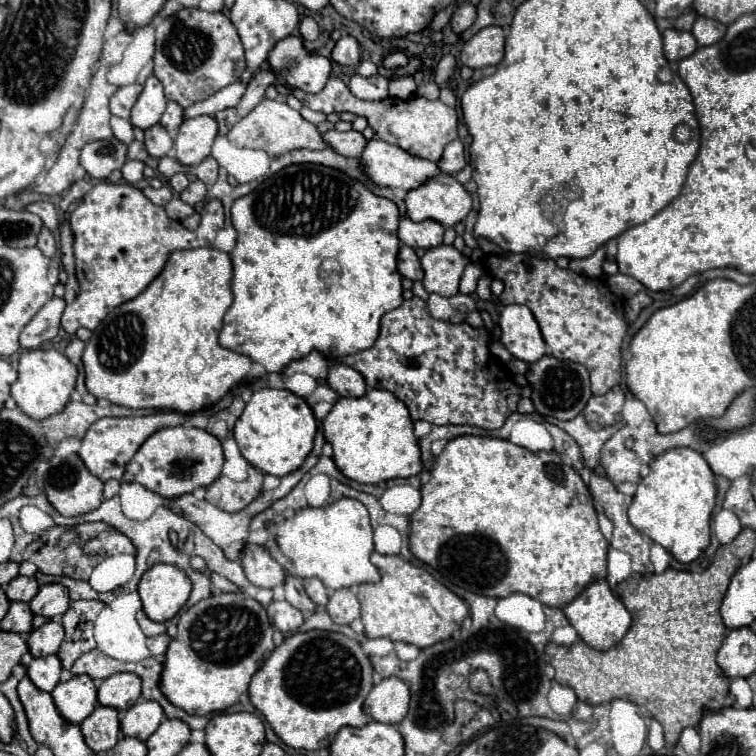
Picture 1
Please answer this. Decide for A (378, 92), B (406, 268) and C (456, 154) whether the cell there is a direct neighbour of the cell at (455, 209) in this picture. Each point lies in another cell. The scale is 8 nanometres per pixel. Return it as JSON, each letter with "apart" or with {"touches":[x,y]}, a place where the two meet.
{"A":"apart","B":"apart","C":{"touches":[448,173]}}

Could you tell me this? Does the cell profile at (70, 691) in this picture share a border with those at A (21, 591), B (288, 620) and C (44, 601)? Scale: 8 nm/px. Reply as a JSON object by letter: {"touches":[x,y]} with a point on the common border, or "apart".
{"A":"apart","B":"apart","C":"apart"}

